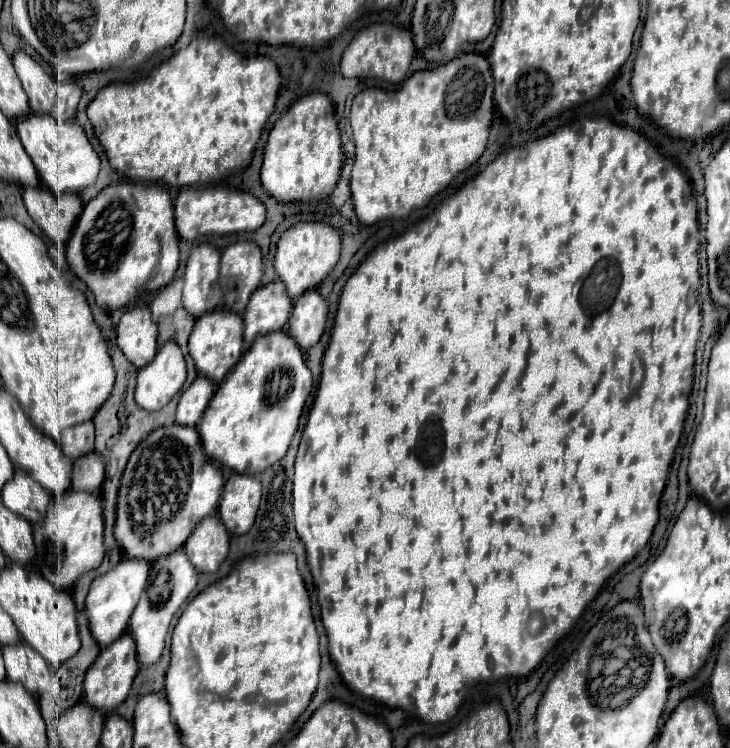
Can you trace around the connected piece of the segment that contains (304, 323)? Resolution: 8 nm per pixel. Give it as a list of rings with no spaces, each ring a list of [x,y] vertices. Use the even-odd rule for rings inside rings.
[[[316,290],[304,292],[294,302],[290,314],[288,322],[290,336],[302,350],[308,350],[314,344],[318,344],[326,326],[326,318],[328,318],[328,302]]]

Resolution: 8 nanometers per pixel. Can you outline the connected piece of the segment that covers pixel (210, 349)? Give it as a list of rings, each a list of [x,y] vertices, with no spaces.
[[[218,308],[214,312],[206,312],[204,316],[196,318],[196,324],[188,342],[188,350],[190,350],[190,356],[194,358],[198,374],[220,384],[226,378],[226,374],[236,366],[244,350],[242,316],[238,316],[236,312]]]

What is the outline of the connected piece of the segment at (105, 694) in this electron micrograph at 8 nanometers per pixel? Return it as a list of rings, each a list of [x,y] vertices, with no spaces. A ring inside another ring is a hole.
[[[122,634],[114,644],[110,644],[106,650],[102,650],[98,660],[88,668],[86,678],[84,678],[84,702],[90,708],[110,714],[128,698],[136,672],[138,672],[138,660],[134,660],[134,640],[130,640],[130,636],[126,636],[126,634]]]

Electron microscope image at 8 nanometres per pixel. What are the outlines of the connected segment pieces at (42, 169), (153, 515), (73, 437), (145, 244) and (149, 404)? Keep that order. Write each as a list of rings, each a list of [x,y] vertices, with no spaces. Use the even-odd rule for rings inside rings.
[[[30,114],[26,116],[26,120],[18,120],[16,130],[26,154],[30,156],[30,160],[38,170],[42,184],[54,196],[66,194],[66,192],[78,194],[96,182],[100,172],[100,158],[92,148],[92,144],[88,142],[84,130],[74,120],[66,124],[58,124],[58,120],[50,120],[50,116]]]
[[[172,424],[150,432],[132,452],[124,476],[120,480],[116,526],[114,526],[114,536],[118,544],[124,548],[128,558],[138,558],[138,560],[142,558],[148,562],[156,562],[158,558],[172,554],[174,550],[186,544],[190,532],[194,532],[196,524],[202,518],[216,512],[222,486],[224,486],[224,476],[218,470],[218,466],[208,462],[206,454],[202,452],[196,428]]]
[[[76,424],[62,432],[62,452],[72,460],[94,452],[94,424]]]
[[[120,182],[104,188],[86,204],[66,246],[66,258],[72,272],[88,286],[96,304],[104,310],[120,310],[128,306],[150,278],[148,290],[158,290],[168,284],[180,260],[170,194],[154,184]],[[156,224],[160,224],[160,236]]]
[[[166,342],[156,358],[138,370],[136,402],[142,410],[162,410],[182,388],[186,380],[186,362],[176,342]]]

